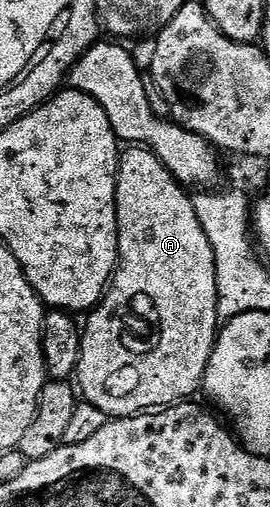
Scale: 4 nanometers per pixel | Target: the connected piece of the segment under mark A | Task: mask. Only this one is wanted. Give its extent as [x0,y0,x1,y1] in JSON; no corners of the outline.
[75,146,219,418]

